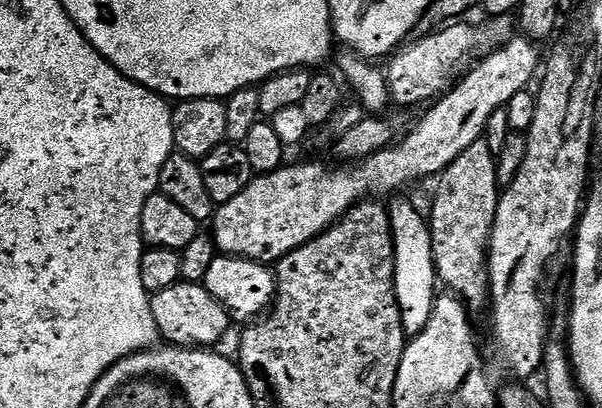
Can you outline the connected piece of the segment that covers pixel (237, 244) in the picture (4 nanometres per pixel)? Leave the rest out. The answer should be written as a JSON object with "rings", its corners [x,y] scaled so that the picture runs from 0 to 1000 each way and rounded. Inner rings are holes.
{"rings":[[[874,88],[850,91],[841,113],[831,113],[801,147],[791,150],[754,203],[752,216],[714,262],[718,270],[684,314],[683,331],[669,350],[664,346],[661,353],[651,353],[643,365],[613,382],[605,397],[570,402],[561,409],[565,417],[548,417],[547,409],[528,407],[523,397],[510,397],[505,407],[472,402],[450,426],[425,431],[414,451],[414,461],[400,471],[400,480],[387,480],[387,490],[359,512],[354,527],[359,615],[370,627],[412,632],[422,642],[455,647],[480,618],[500,608],[508,593],[545,564],[578,515],[585,515],[593,498],[605,493],[610,478],[636,480],[630,475],[650,473],[654,478],[663,471],[654,466],[666,463],[674,446],[709,436],[714,426],[718,431],[734,426],[738,412],[752,402],[752,392],[759,392],[759,382],[766,382],[772,363],[779,363],[779,353],[807,331],[812,284],[819,284],[819,275],[837,267],[842,250],[852,245],[852,235],[859,235],[859,225],[877,218],[890,199],[899,172],[899,132],[895,142],[894,120],[897,123],[897,115]]]}

